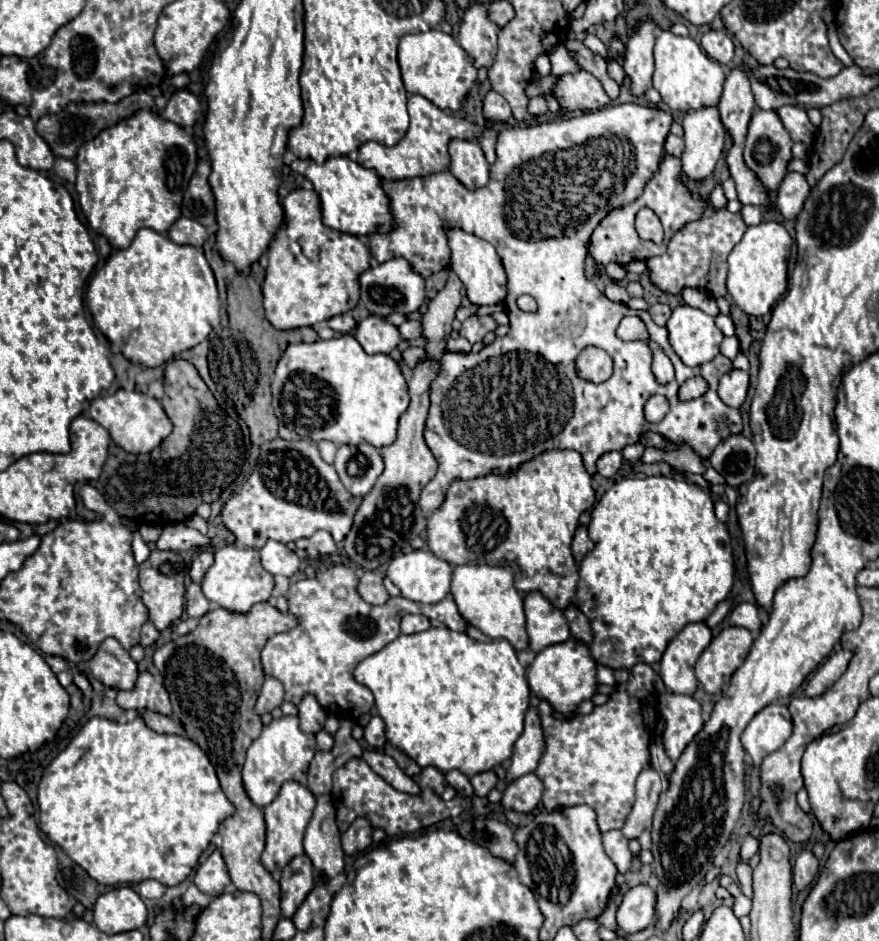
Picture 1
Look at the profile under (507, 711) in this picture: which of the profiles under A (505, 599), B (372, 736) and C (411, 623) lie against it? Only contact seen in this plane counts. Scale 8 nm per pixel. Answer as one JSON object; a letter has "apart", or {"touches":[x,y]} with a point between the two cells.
{"A":{"touches":[507,641]},"B":{"touches":[383,723]},"C":{"touches":[415,633]}}

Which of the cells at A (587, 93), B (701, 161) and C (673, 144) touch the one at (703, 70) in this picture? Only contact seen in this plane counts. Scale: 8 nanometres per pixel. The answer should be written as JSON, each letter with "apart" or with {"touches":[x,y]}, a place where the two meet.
{"A":"apart","B":{"touches":[699,108]},"C":"apart"}

